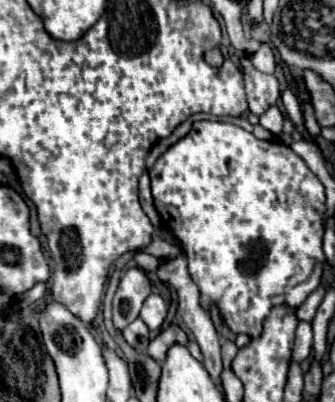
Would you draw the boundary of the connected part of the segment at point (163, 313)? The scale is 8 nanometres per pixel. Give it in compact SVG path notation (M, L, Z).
M151 294L151 296L145 300L139 318L147 324L149 330L153 330L153 332L159 330L161 324L165 322L165 318L167 318L167 306L165 306L163 298L157 296L157 294Z

